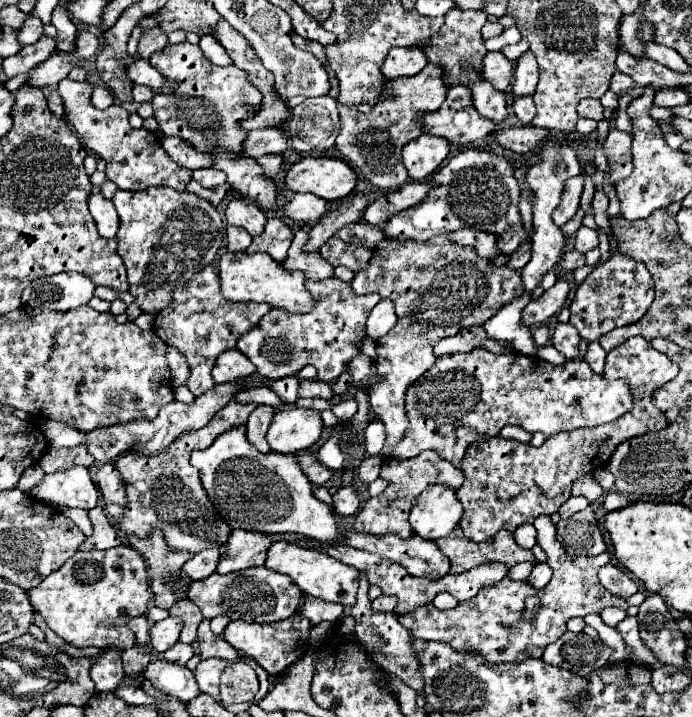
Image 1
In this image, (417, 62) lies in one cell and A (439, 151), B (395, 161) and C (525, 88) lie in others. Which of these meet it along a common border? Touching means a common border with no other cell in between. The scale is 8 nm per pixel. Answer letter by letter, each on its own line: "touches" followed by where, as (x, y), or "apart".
A: apart
B: touches (407, 76)
C: apart

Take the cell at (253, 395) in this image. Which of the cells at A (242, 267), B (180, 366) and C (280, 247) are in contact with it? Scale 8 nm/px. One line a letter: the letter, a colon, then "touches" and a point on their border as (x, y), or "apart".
A: apart
B: apart
C: apart

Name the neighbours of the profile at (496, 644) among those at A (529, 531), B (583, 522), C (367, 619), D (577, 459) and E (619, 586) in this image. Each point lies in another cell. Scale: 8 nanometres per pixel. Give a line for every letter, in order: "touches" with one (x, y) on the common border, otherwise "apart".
A: touches (536, 533)
B: touches (567, 552)
C: touches (404, 627)
D: touches (540, 515)
E: touches (604, 586)

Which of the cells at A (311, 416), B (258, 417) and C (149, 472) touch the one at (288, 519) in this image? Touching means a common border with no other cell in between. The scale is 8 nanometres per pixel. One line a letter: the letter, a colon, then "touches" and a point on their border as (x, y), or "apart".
A: touches (281, 453)
B: touches (252, 443)
C: touches (200, 477)

